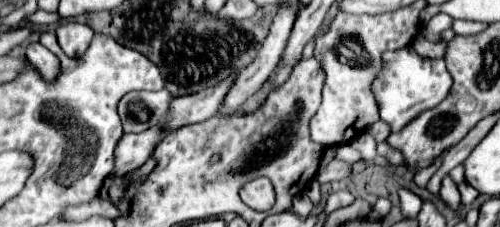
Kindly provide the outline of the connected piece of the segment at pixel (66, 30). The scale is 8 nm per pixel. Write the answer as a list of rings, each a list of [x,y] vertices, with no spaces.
[[[67,22],[57,28],[59,46],[67,56],[81,56],[87,50],[93,34],[95,32],[91,30],[91,26],[79,22]]]

